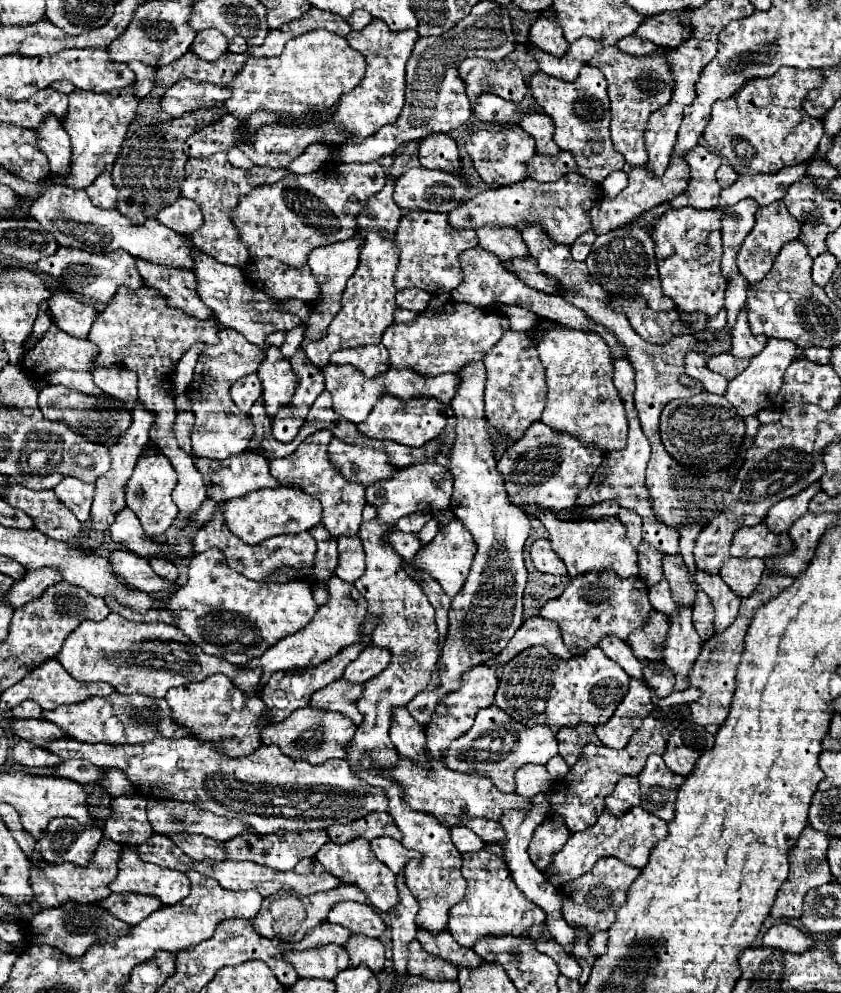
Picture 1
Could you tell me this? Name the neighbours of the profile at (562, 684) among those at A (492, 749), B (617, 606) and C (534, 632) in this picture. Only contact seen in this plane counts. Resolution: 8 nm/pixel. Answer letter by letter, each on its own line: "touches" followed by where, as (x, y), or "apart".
A: touches (523, 723)
B: touches (586, 650)
C: touches (544, 647)

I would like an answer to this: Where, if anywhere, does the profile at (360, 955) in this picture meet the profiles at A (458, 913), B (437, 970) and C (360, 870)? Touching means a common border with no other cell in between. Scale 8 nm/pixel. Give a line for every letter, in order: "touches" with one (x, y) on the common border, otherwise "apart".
A: apart
B: apart
C: apart

